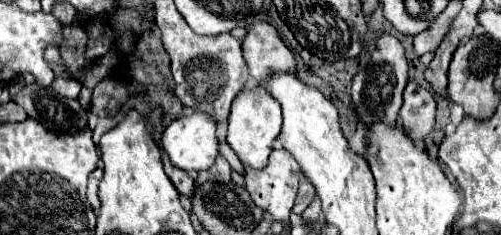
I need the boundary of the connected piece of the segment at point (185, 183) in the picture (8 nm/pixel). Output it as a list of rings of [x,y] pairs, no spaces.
[[[161,149],[161,153],[163,153],[163,167],[165,167],[167,177],[173,181],[173,185],[177,187],[177,191],[179,191],[181,195],[191,195],[191,189],[195,189],[195,181],[187,175],[187,171],[177,169],[177,167],[169,161],[169,157],[165,155],[165,149]]]

